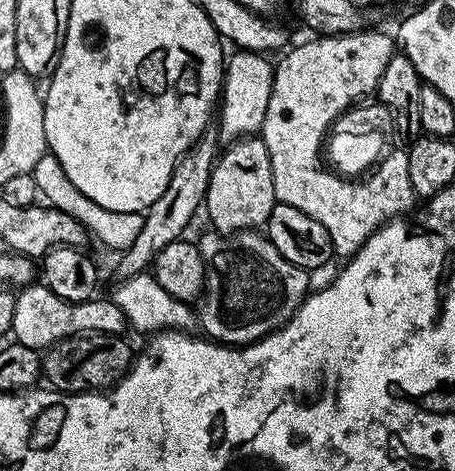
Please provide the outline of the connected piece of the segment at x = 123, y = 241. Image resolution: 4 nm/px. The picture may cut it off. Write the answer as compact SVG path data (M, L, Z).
M47 152L40 158L39 163L33 169L32 175L36 182L38 193L48 205L62 211L65 215L71 216L76 222L85 227L92 237L94 235L107 247L115 248L117 252L124 251L129 248L139 232L141 232L145 220L142 213L113 212L111 209L103 208L102 205L96 204L90 197L84 196L83 192L79 192L71 184L71 180L67 179L58 158L51 152Z

